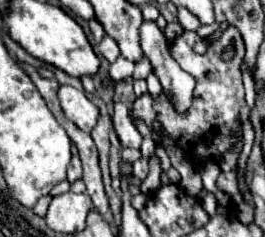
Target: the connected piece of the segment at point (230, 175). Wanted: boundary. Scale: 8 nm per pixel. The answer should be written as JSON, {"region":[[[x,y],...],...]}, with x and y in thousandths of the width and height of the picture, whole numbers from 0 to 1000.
{"region":[[[875,713],[875,722],[860,722],[860,730],[830,730],[830,747],[823,747],[823,797],[830,806],[845,806],[853,823],[868,823],[868,831],[883,831],[883,823],[898,823],[906,814],[906,797],[898,797],[898,738],[891,738],[891,713]]]}

